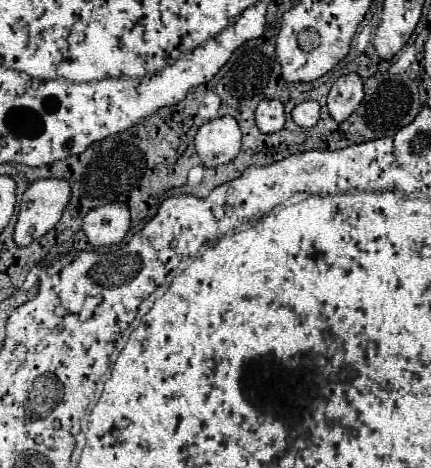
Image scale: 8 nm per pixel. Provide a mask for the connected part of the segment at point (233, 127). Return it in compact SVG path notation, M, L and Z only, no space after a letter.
M221 116L205 122L195 134L195 150L207 168L231 162L241 148L241 130L235 118Z

